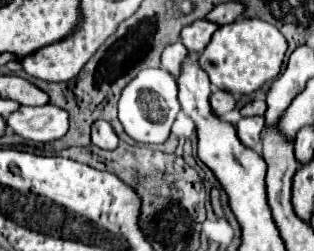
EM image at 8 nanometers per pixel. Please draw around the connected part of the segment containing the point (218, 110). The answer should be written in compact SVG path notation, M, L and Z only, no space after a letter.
M216 90L210 96L210 108L214 110L216 116L222 116L226 112L230 112L236 106L236 98L232 98L232 94L224 92L224 90Z

